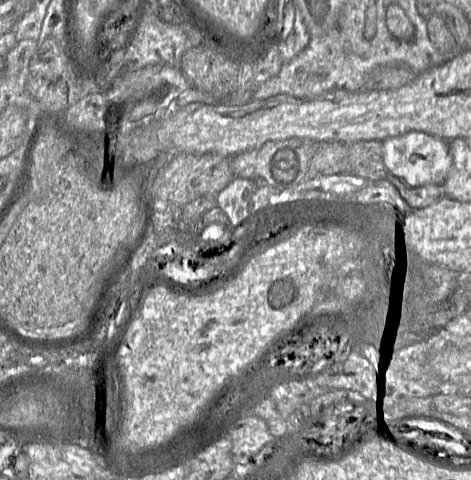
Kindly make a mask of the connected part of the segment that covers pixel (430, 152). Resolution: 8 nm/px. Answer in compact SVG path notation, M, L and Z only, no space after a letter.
M408 132L381 142L382 159L391 177L398 182L420 185L442 184L452 165L448 140L423 132Z

